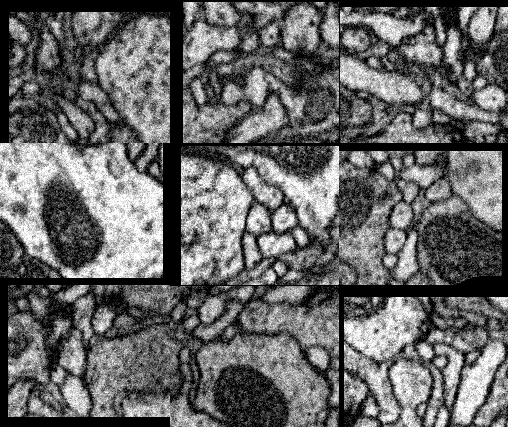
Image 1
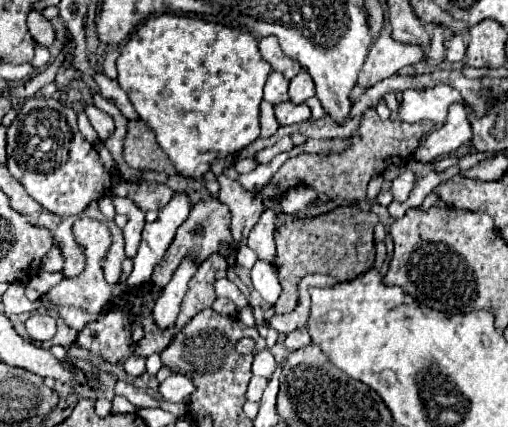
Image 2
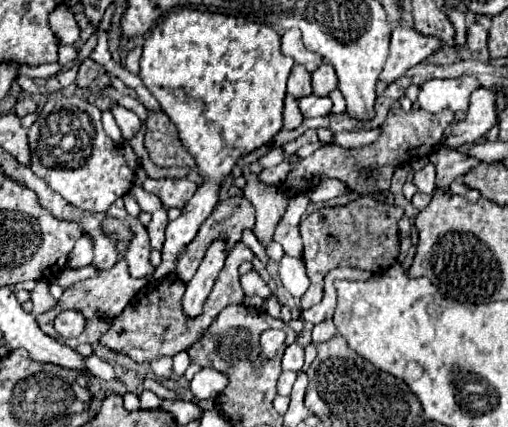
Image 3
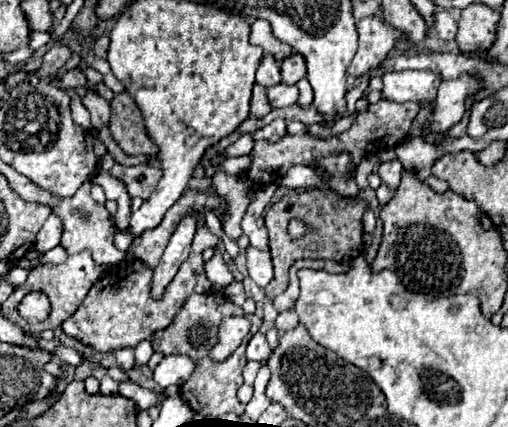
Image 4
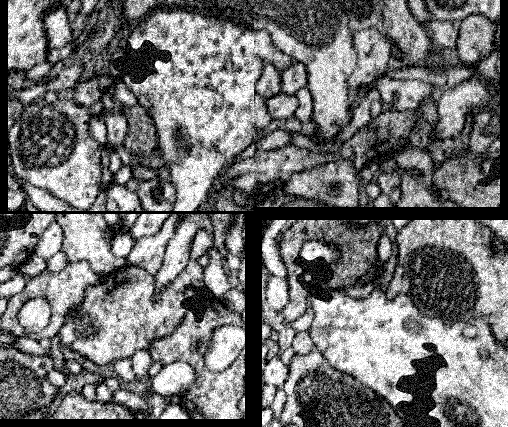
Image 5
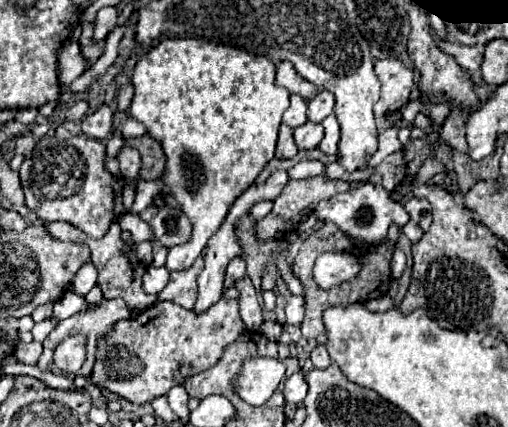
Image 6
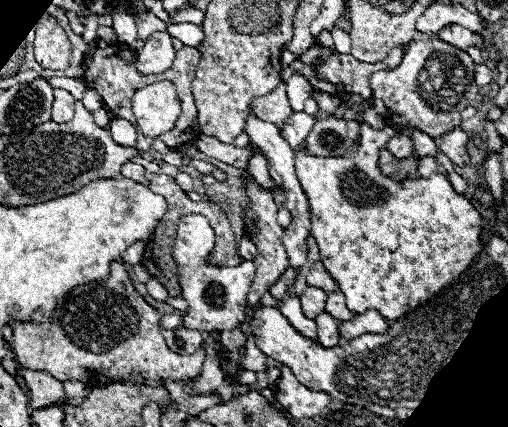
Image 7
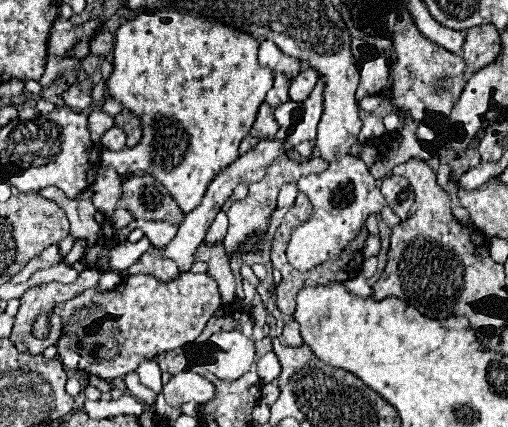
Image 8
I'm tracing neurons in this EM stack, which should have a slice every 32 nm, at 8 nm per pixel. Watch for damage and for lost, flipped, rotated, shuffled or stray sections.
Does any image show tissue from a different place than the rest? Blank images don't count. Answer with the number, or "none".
none

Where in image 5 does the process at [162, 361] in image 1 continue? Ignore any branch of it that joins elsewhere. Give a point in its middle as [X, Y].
[357, 264]

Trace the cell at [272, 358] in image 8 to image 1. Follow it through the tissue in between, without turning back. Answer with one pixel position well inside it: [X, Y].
[401, 216]

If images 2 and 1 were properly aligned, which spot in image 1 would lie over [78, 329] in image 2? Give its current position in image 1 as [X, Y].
[393, 41]

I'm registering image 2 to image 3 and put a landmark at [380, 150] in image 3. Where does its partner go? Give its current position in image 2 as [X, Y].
[356, 158]

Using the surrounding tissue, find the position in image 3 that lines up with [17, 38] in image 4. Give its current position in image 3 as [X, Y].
[48, 54]

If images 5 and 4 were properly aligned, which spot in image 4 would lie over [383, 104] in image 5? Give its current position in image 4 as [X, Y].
[382, 93]

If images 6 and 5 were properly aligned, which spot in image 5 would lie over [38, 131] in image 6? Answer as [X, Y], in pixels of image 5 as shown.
[27, 97]

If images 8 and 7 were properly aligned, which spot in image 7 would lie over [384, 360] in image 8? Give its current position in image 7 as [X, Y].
[59, 229]

